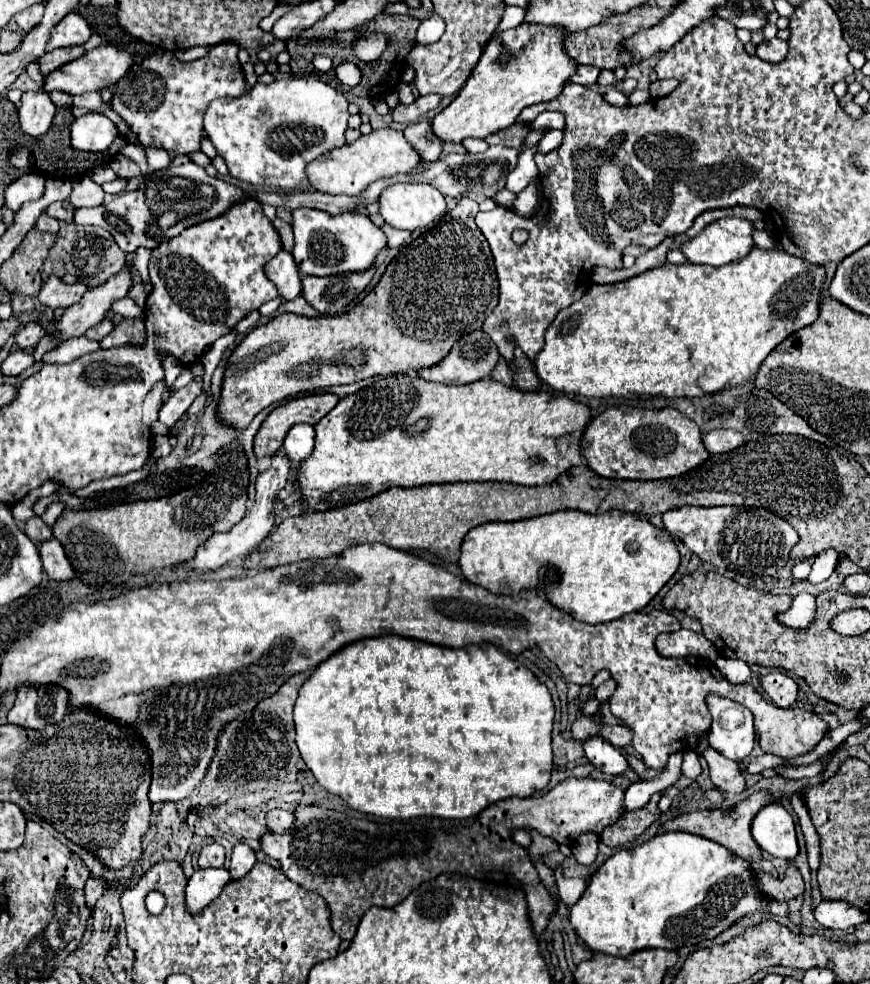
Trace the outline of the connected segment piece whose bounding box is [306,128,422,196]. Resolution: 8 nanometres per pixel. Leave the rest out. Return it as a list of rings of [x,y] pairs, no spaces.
[[[382,128],[382,130],[372,130],[366,136],[360,136],[354,144],[346,144],[316,158],[312,164],[308,164],[306,174],[314,190],[326,194],[356,196],[376,180],[412,172],[420,162],[422,162],[420,156],[416,156],[416,150],[412,148],[412,144],[408,144],[408,140],[404,140],[402,132],[392,128]]]

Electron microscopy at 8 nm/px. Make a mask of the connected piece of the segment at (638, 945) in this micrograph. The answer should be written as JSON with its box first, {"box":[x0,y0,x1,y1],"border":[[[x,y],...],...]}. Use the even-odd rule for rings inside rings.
{"box":[570,832,788,956],"border":[[[662,832],[644,844],[618,850],[610,856],[590,878],[582,898],[570,908],[570,922],[590,950],[628,956],[644,948],[678,950],[682,946],[698,946],[714,940],[750,914],[788,916],[786,902],[760,900],[760,896],[756,896],[756,888],[752,888],[752,868],[748,860],[708,838],[690,832]]]}

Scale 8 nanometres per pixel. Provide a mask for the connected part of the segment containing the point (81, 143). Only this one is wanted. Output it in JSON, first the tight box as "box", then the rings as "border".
{"box":[70,114,118,152],"border":[[[84,114],[70,124],[72,148],[84,152],[102,152],[118,136],[116,126],[102,114]]]}

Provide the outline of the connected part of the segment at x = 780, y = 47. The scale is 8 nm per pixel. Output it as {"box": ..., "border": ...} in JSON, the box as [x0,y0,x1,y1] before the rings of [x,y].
{"box":[756,38,788,62],"border":[[[780,38],[762,42],[756,48],[756,56],[766,62],[782,62],[786,52],[788,52],[788,44],[786,44],[786,40],[780,40]]]}

